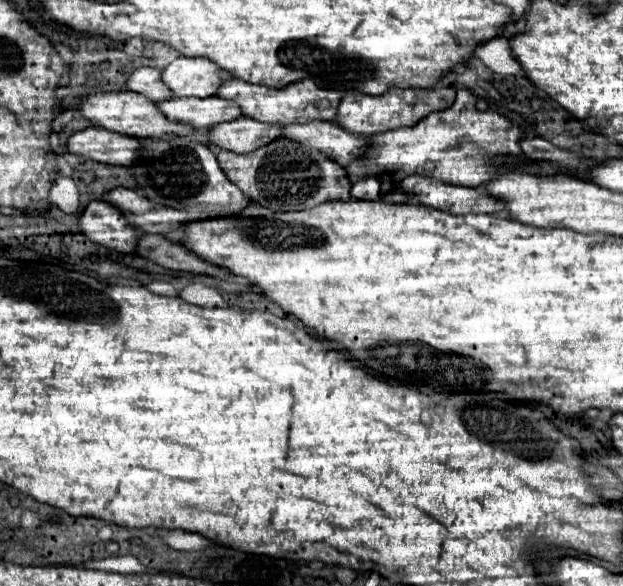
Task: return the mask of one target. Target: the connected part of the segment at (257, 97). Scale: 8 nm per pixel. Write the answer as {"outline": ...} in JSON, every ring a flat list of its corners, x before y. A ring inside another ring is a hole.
{"outline":[[238,78,224,80,218,86,216,92,218,98,230,100,238,104,244,116,254,118,258,122,268,122,268,124,294,124,294,122,308,122,308,120,334,120,336,116,336,106,342,98,338,90,328,90,328,88,318,88,312,80,298,80,294,84,288,84,286,88,270,88,264,84,250,84]]}

